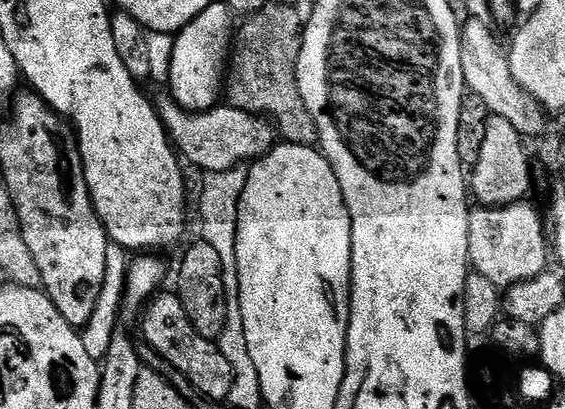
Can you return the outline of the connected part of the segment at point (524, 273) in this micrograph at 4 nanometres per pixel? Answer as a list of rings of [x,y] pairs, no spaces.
[[[515,203],[501,207],[478,207],[468,219],[468,251],[473,272],[484,275],[499,287],[519,285],[522,281],[532,281],[536,275],[547,272],[548,237],[542,234],[542,221],[538,213],[527,203]]]

